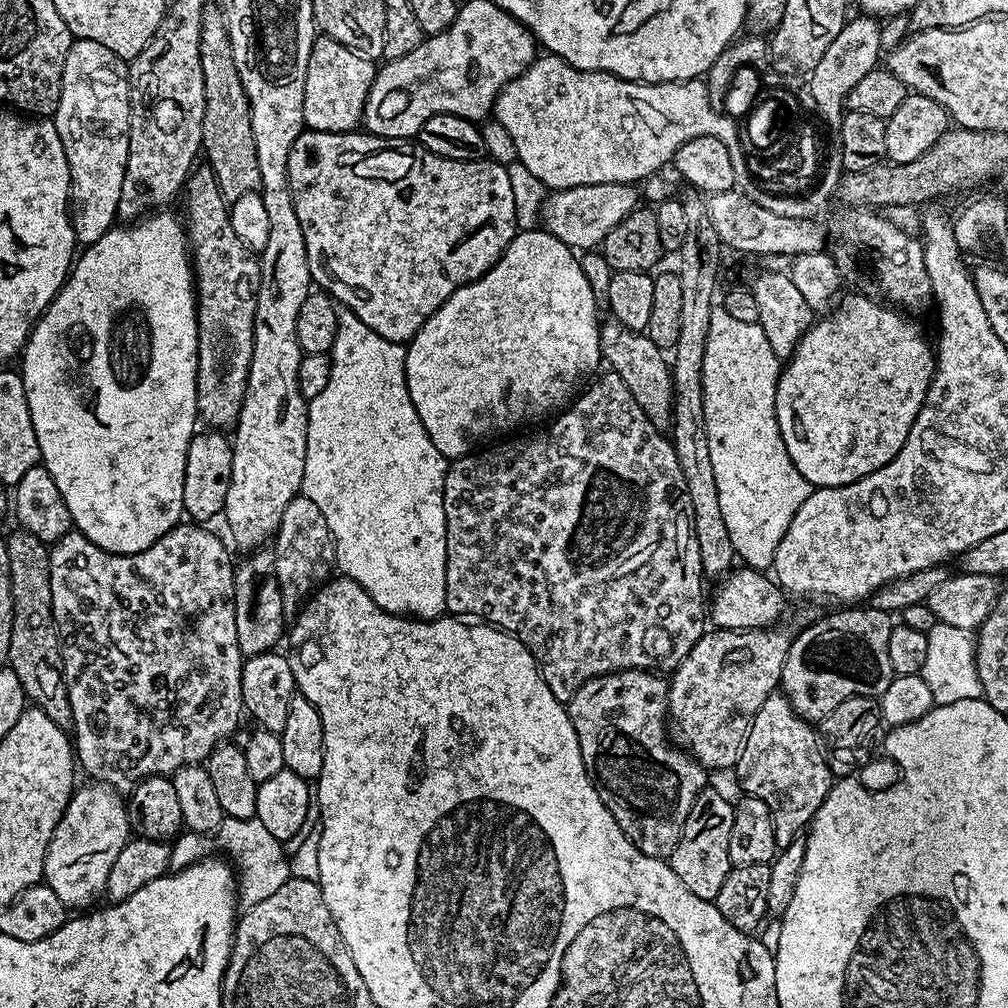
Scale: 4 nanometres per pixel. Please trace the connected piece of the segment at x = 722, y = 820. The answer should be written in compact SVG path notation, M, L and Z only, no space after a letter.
M709 786L698 794L698 798L694 798L694 806L690 806L690 814L678 838L678 846L674 846L670 857L674 874L682 878L682 886L686 886L686 890L691 890L693 894L698 894L698 898L711 901L715 901L718 890L722 890L722 882L726 882L729 872L734 867L730 862L730 830L734 827L734 804L722 793L715 792L714 788Z

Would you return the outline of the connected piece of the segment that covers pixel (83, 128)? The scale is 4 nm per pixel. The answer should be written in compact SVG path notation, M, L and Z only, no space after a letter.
M73 39L62 70L62 90L54 119L70 170L70 200L74 205L70 212L72 229L77 245L87 246L98 242L98 238L102 238L102 234L112 229L118 220L116 211L118 198L122 194L122 178L126 174L130 130L128 64L118 54L114 54L114 50L106 50L106 46L101 46L98 42Z

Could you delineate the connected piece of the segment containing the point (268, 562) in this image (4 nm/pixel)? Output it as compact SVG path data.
M271 547L257 548L234 571L234 626L238 630L238 646L244 657L273 651L286 632L286 613L280 583L276 577L276 553Z

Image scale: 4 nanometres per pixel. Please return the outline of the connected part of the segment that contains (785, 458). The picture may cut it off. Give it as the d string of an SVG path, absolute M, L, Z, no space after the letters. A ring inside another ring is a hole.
M723 306L713 307L710 332L706 338L706 358L702 358L710 463L714 466L714 482L718 482L718 506L722 506L722 518L726 518L730 542L734 542L737 557L747 567L757 570L771 569L778 542L782 542L782 534L786 534L794 514L798 514L798 506L802 506L802 502L806 502L806 498L810 498L814 491L812 484L806 482L802 474L798 474L798 466L794 466L786 450L786 442L782 442L782 430L778 426L776 413L776 391L781 371L782 360L771 350L769 339L760 324L735 319Z

